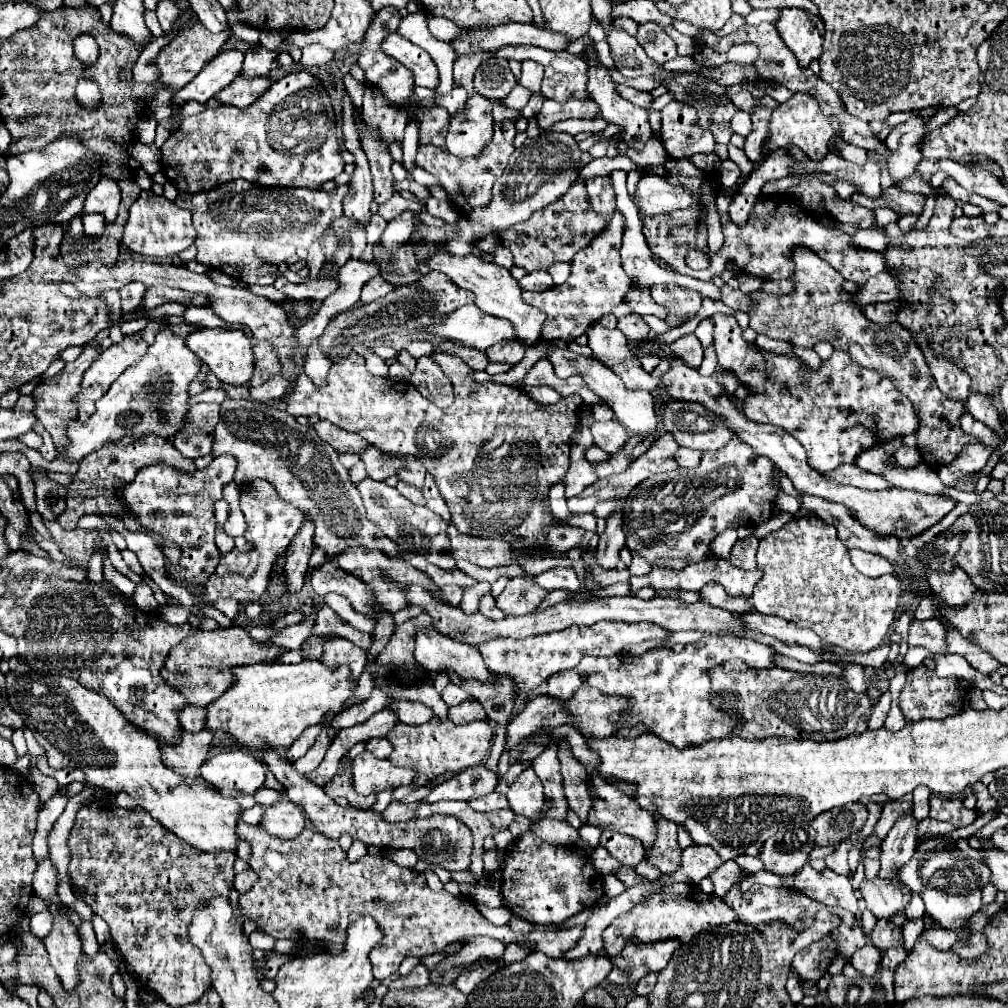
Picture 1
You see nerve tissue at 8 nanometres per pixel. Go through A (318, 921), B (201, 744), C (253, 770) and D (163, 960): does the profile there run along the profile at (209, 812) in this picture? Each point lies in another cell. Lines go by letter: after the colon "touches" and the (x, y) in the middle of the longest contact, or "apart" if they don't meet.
A: touches (235, 829)
B: touches (171, 768)
C: touches (216, 788)
D: touches (181, 838)

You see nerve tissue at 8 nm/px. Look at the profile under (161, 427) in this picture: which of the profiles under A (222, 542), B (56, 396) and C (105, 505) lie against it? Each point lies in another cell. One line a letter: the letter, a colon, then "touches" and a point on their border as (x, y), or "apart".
A: apart
B: touches (67, 435)
C: touches (125, 435)

